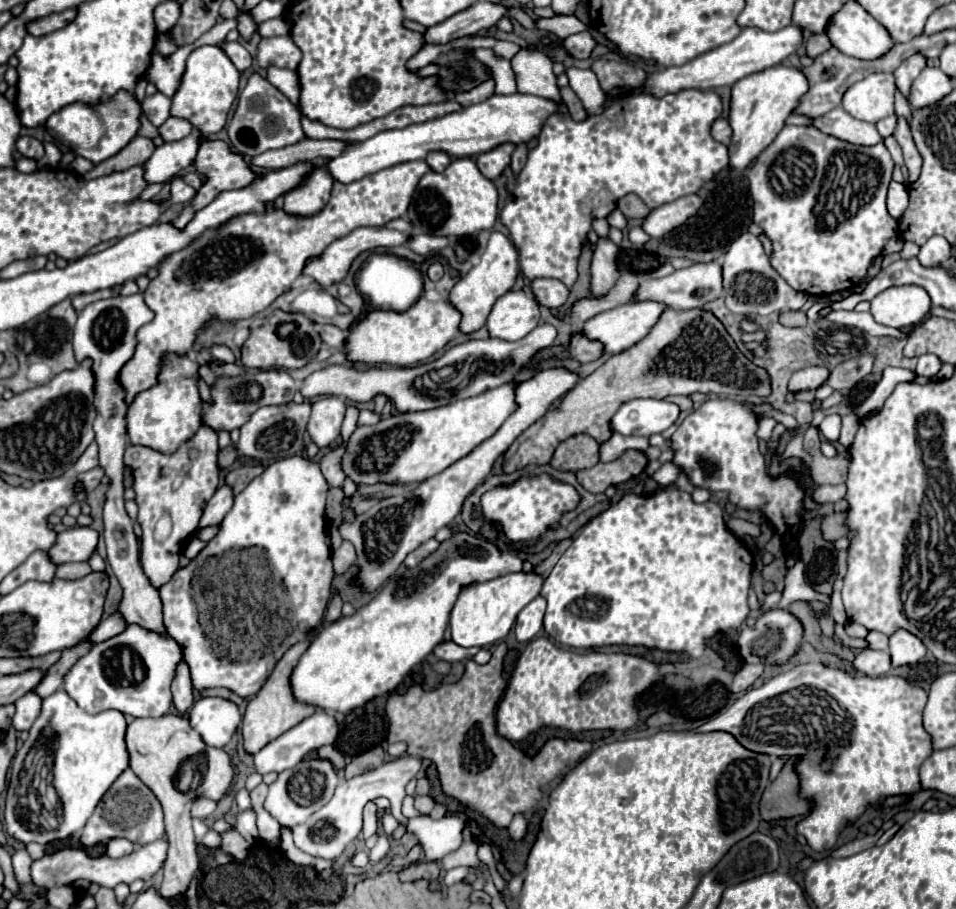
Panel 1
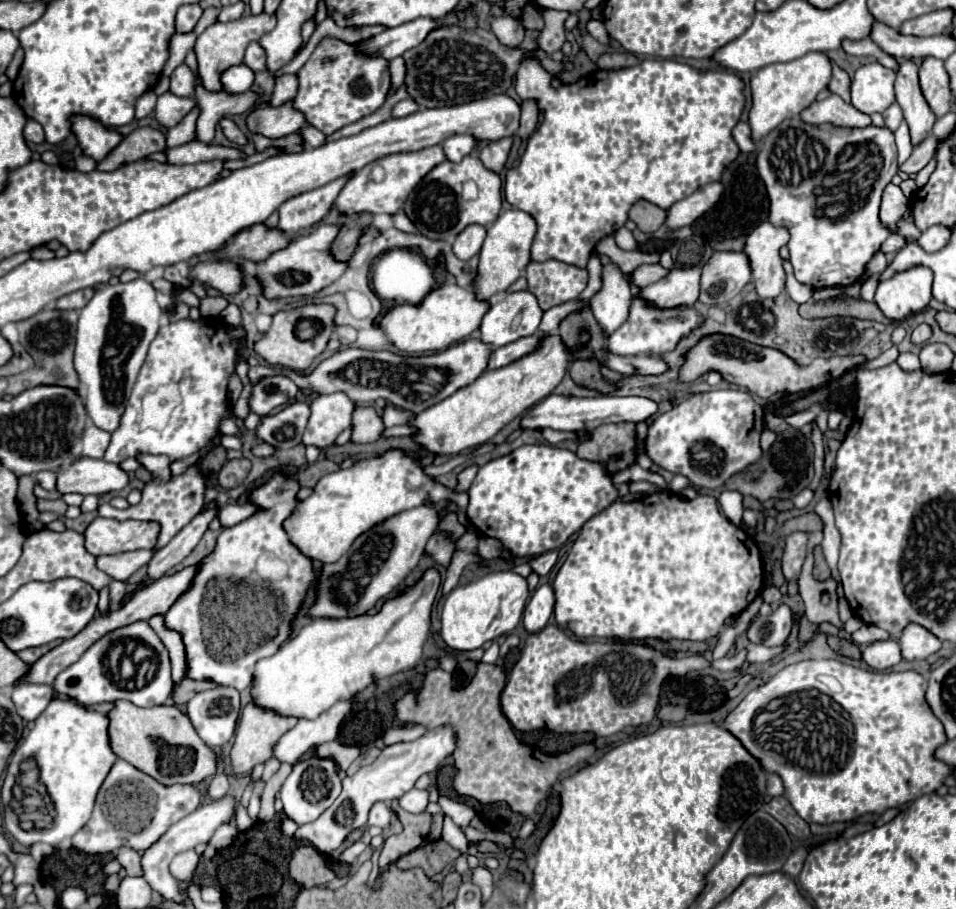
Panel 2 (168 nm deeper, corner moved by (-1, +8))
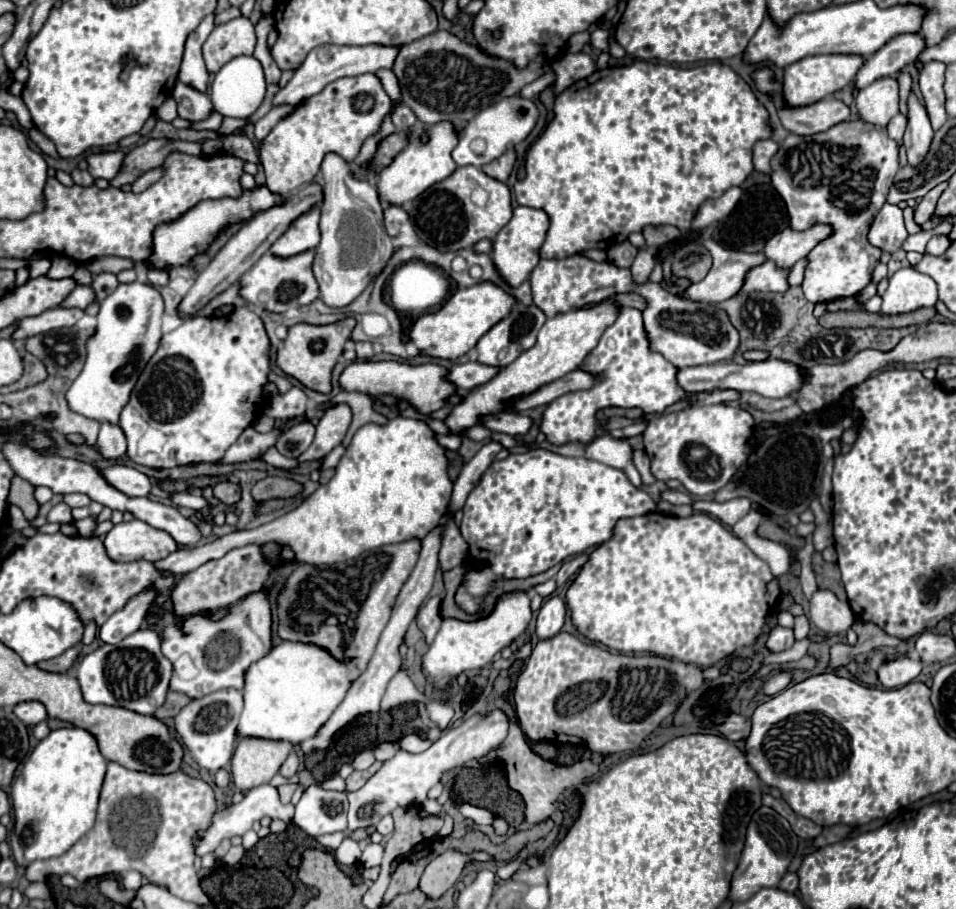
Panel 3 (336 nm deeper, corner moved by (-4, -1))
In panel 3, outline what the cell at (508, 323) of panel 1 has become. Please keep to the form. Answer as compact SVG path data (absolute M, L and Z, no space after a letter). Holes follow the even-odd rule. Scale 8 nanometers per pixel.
M515 306L507 318L497 322L477 342L477 360L505 368L535 344L537 332L543 328L545 320L543 310L537 306Z

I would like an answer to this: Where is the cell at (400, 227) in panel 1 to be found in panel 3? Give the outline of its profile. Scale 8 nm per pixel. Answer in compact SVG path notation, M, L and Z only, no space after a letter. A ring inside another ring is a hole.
M307 250L307 254L295 254L295 258L275 258L271 252L263 254L263 258L259 258L259 262L241 276L241 296L259 310L273 314L283 314L289 308L315 302L319 298L319 284L311 274L311 258L315 258L315 250Z

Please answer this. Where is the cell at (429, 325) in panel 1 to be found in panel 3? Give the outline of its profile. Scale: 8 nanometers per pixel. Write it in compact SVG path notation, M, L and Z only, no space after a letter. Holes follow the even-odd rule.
M481 282L469 288L459 288L443 302L443 306L437 312L429 312L411 324L409 340L425 356L457 360L463 354L467 354L491 326L503 320L515 304L517 302L513 296L509 296L505 290L497 288L491 282Z

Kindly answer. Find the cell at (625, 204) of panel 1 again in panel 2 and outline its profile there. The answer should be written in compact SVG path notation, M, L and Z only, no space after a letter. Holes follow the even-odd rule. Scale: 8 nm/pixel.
M638 201L630 211L630 219L638 225L640 231L651 234L664 225L666 211L648 201Z

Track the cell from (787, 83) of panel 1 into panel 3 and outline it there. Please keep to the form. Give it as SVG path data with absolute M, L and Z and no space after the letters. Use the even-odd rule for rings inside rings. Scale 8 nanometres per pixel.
M821 54L803 58L787 66L783 72L783 102L787 102L787 106L811 106L811 102L819 102L825 96L831 96L833 92L845 88L861 66L863 58L853 54Z

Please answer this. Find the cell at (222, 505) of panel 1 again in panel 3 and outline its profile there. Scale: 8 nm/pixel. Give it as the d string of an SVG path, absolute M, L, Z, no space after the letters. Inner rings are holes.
M143 590L143 594L135 594L135 598L131 598L131 602L127 602L127 606L123 610L115 612L99 628L99 638L105 644L117 644L125 636L139 630L153 600L155 600L155 590Z

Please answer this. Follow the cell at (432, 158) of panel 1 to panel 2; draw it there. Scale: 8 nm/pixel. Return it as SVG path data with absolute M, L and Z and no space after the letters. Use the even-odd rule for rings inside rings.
M454 135L450 139L446 139L442 143L444 153L448 157L448 161L452 163L460 163L466 155L474 153L478 147L478 139L474 135Z

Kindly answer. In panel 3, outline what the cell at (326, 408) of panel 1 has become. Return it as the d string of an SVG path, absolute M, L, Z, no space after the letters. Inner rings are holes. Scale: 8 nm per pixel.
M335 404L327 408L317 422L313 444L297 460L309 462L309 460L325 458L335 446L343 442L349 424L351 424L351 408L347 404Z

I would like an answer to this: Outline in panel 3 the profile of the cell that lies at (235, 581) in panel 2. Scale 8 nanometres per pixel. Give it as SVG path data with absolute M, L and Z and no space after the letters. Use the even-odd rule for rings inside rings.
M259 590L259 594L247 594L243 602L235 602L227 608L227 614L219 620L203 618L195 614L183 620L183 626L169 622L163 626L161 650L173 664L173 678L169 690L183 692L191 698L203 698L221 688L243 690L245 674L253 662L269 654L271 644L271 602L269 592Z

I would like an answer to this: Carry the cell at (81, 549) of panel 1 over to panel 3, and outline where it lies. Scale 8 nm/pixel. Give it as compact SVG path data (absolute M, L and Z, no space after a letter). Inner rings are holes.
M143 520L115 524L103 538L107 556L115 562L159 560L177 550L177 542L163 530L149 526Z

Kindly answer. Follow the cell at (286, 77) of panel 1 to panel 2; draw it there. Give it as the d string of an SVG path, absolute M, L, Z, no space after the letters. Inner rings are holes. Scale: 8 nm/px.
M282 75L282 77L276 79L276 85L278 85L276 87L276 99L272 101L272 97L270 97L270 105L272 107L280 107L280 105L292 101L296 97L296 93L298 93L296 75Z

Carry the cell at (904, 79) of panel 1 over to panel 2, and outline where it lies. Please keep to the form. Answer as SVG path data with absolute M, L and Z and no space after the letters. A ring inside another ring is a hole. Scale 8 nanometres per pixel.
M914 61L900 63L894 89L896 89L896 101L902 107L904 119L910 127L912 145L918 145L932 131L936 115L932 113L932 109L928 107L928 103L920 91L918 67Z

